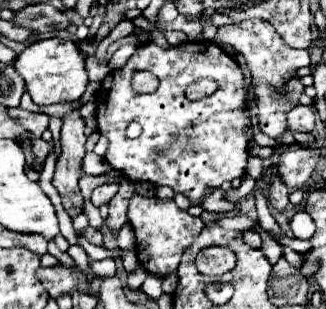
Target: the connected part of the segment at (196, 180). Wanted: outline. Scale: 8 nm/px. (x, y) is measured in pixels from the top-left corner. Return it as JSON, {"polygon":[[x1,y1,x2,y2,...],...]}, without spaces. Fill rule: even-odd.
{"polygon":[[184,42,180,46,172,46,170,50,164,50,156,44,140,46,136,54,126,62,126,66,106,76,96,104,98,104,96,110,98,130,110,140,106,160,114,170,122,172,132,182,150,182,154,186,168,186,174,192,184,194,188,200,198,200,204,196,208,188,214,192,224,182,232,182,234,178,242,178,246,174,248,142,250,142,246,136,246,128,252,124,248,112,250,92,246,90,244,70,236,62,236,58,232,58,212,42],[138,70,150,70,160,80,160,86,154,94,132,92,132,74],[202,78,214,78,220,84,220,88,208,98,190,102,184,96,184,90,188,84],[130,122,140,122,142,126,142,134,136,140,124,136]]}

